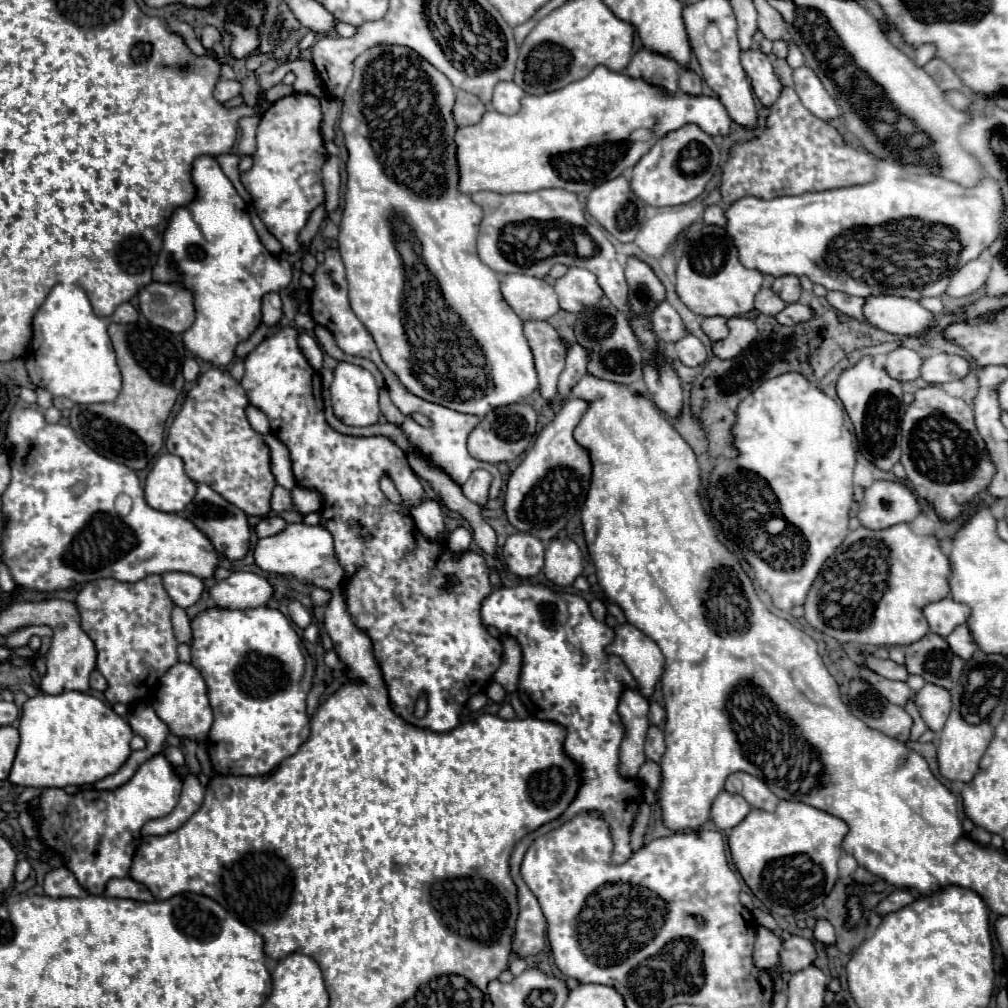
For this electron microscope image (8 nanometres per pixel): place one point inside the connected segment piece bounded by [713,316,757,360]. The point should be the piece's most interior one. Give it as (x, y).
(742, 331)

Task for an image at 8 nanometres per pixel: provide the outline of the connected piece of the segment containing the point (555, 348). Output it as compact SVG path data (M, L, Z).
M525 322L525 336L535 356L539 392L551 404L563 404L557 396L557 380L565 368L565 346L547 322Z

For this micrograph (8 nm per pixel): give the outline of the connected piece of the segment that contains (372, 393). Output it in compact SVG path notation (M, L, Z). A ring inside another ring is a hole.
M339 362L333 370L331 406L335 416L347 426L371 426L379 420L377 384L369 370Z

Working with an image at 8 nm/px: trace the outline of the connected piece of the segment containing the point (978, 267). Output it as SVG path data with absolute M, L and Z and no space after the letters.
M985 250L977 260L971 260L969 264L961 266L953 274L953 280L949 282L947 294L949 296L955 296L955 298L961 298L961 296L969 296L975 290L979 290L985 284L987 276L989 276L991 258L993 256L989 254L989 250Z

